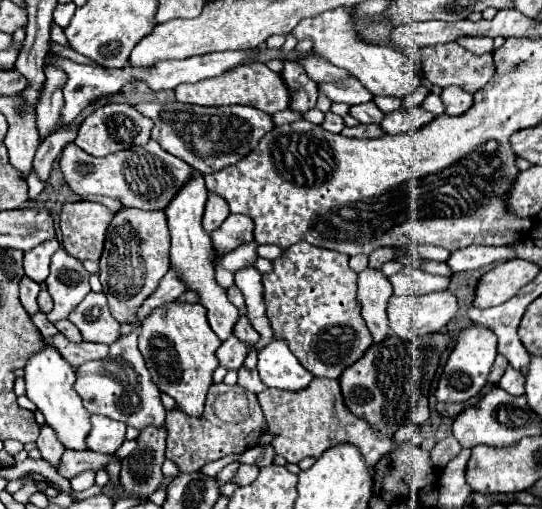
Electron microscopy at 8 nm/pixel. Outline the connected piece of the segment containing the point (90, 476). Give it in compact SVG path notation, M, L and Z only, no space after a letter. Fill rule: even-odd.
M93 470L84 471L70 480L73 490L86 490L94 484L96 472Z

